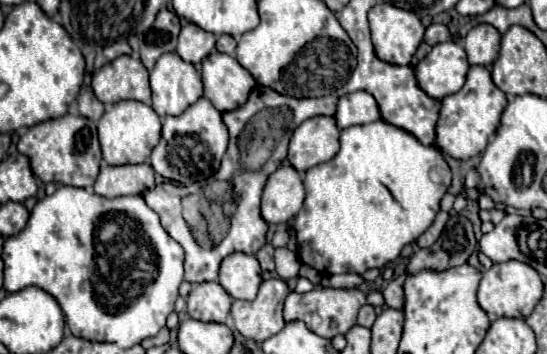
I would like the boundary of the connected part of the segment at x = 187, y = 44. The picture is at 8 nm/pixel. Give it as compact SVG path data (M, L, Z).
M186 24L180 30L176 52L186 62L200 64L210 54L210 50L214 48L214 44L216 44L216 36L214 34L198 28L196 24Z

